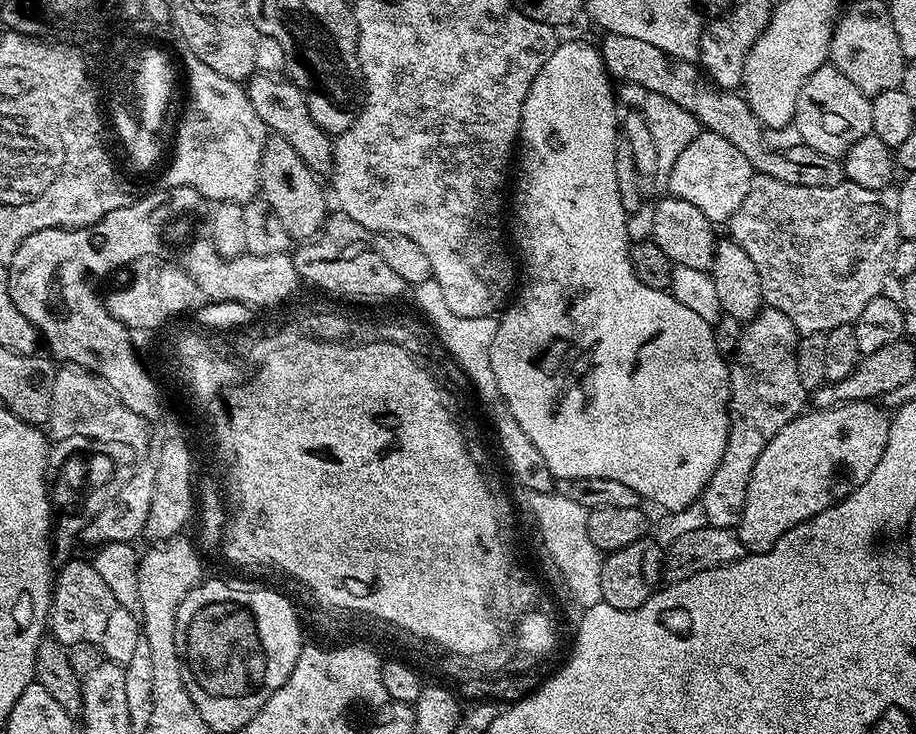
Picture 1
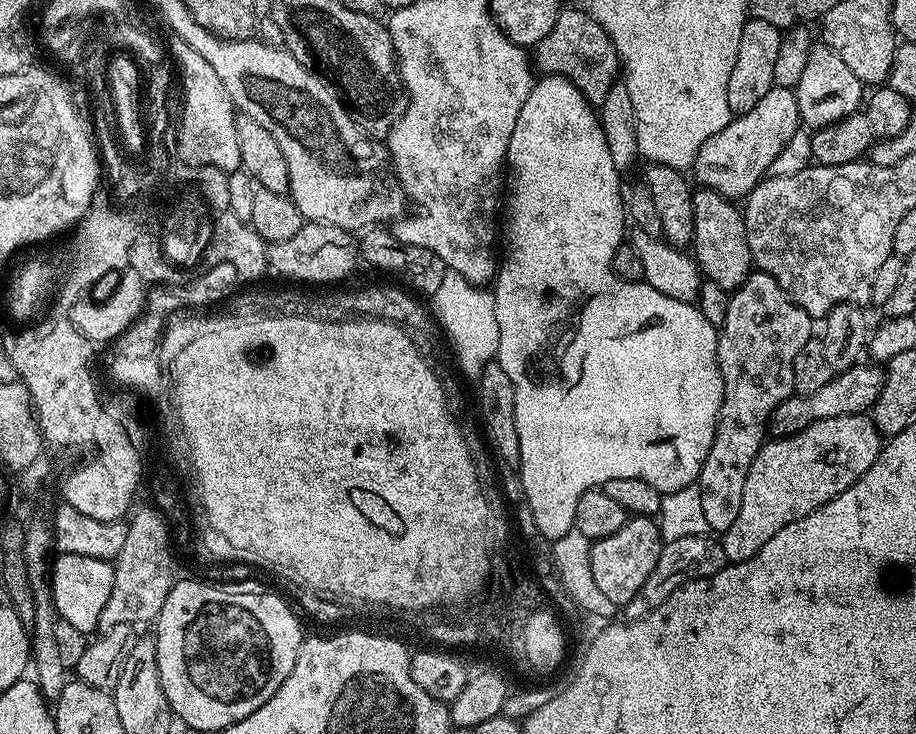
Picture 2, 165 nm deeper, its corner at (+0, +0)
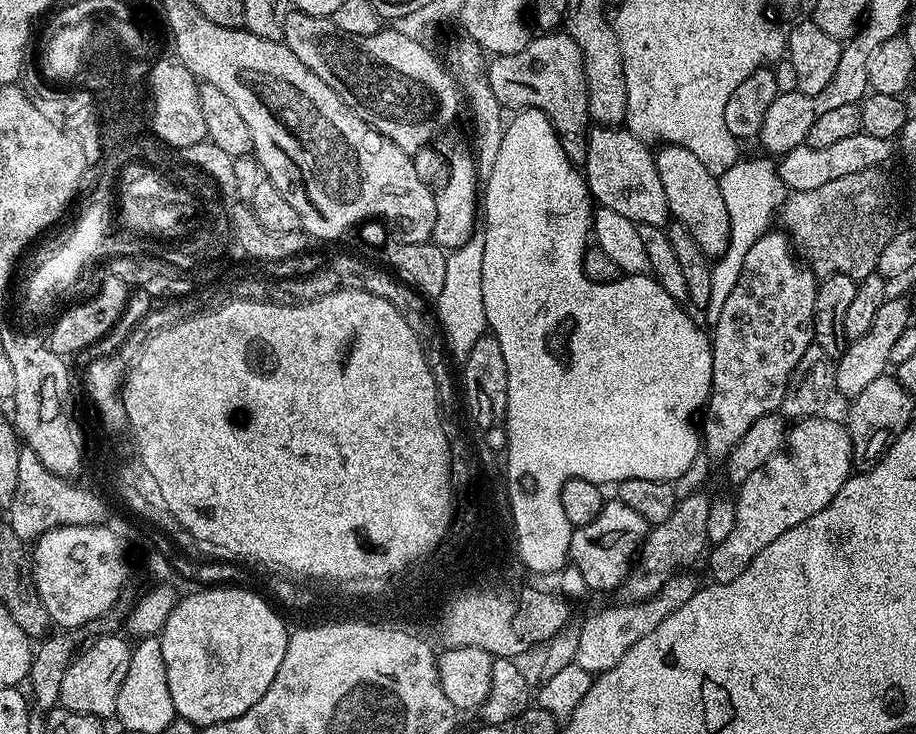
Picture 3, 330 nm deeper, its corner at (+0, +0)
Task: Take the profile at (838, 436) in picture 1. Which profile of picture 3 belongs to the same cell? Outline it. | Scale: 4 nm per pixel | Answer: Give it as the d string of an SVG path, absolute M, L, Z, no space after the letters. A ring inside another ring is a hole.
M819 415L793 423L786 436L786 447L775 456L771 456L761 468L750 474L750 478L746 478L744 484L739 485L740 497L735 497L734 500L736 505L734 530L706 556L708 572L715 583L734 582L734 578L738 578L738 574L742 574L746 566L754 562L756 555L766 546L770 546L774 538L778 538L778 534L786 534L786 530L798 526L798 522L806 522L806 518L818 514L818 510L826 507L834 498L834 494L842 490L849 476L853 475L852 443L848 437L847 427L841 421L839 424L836 420L824 419L823 415Z

